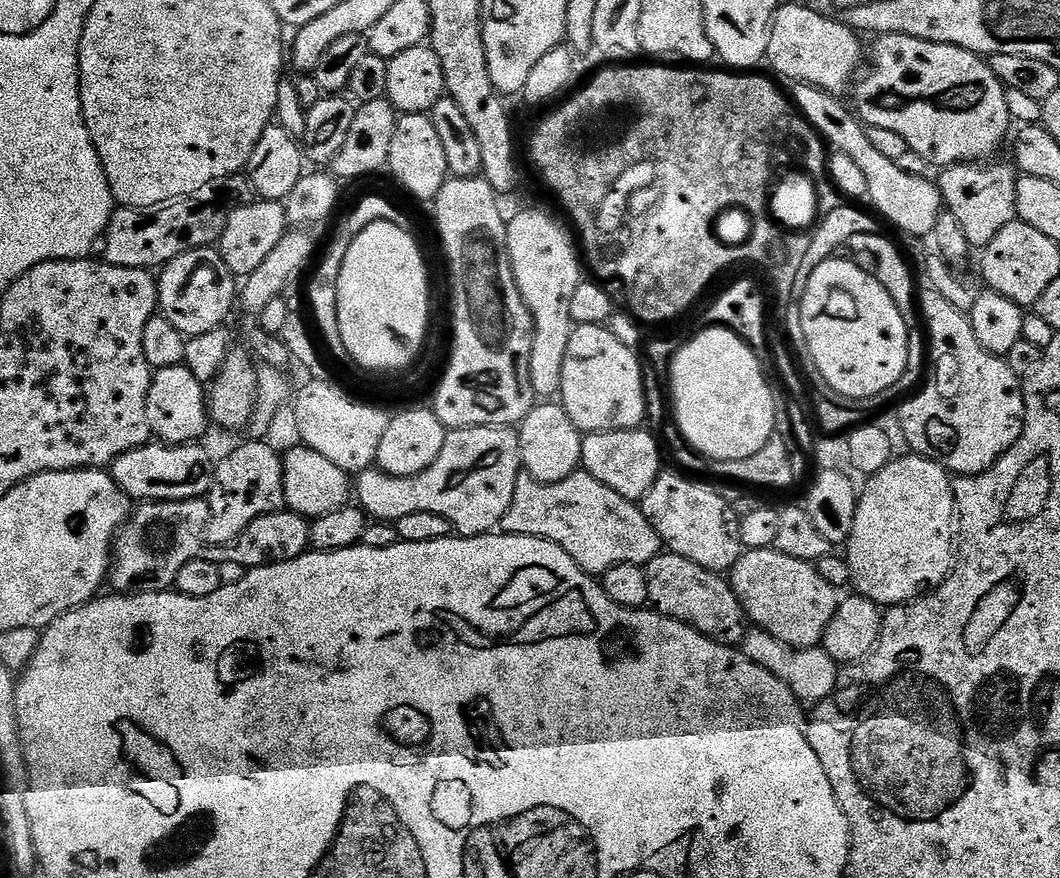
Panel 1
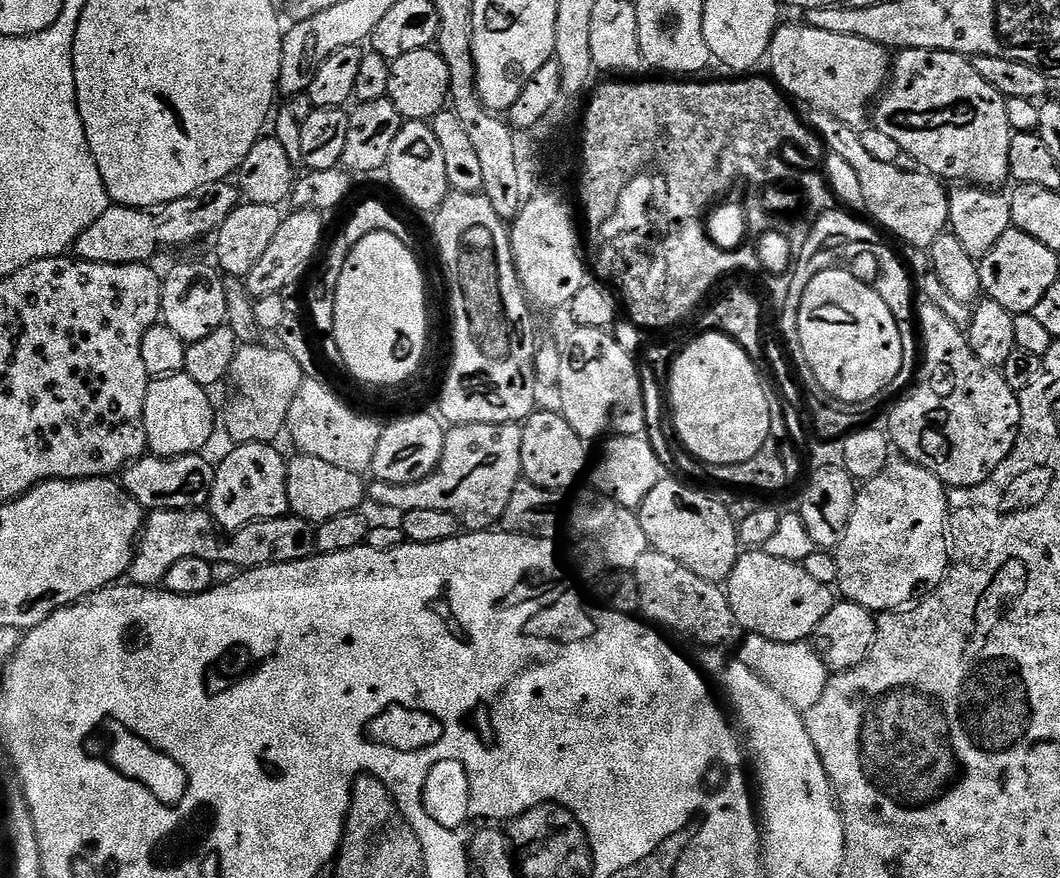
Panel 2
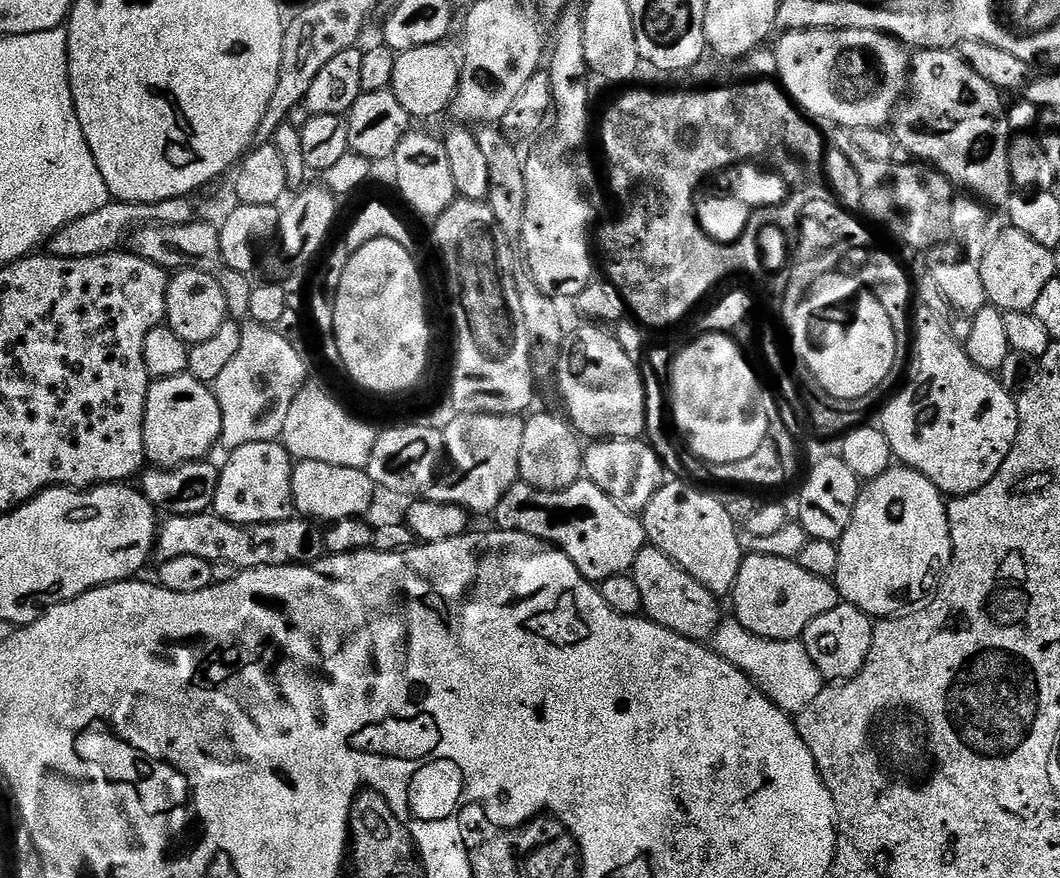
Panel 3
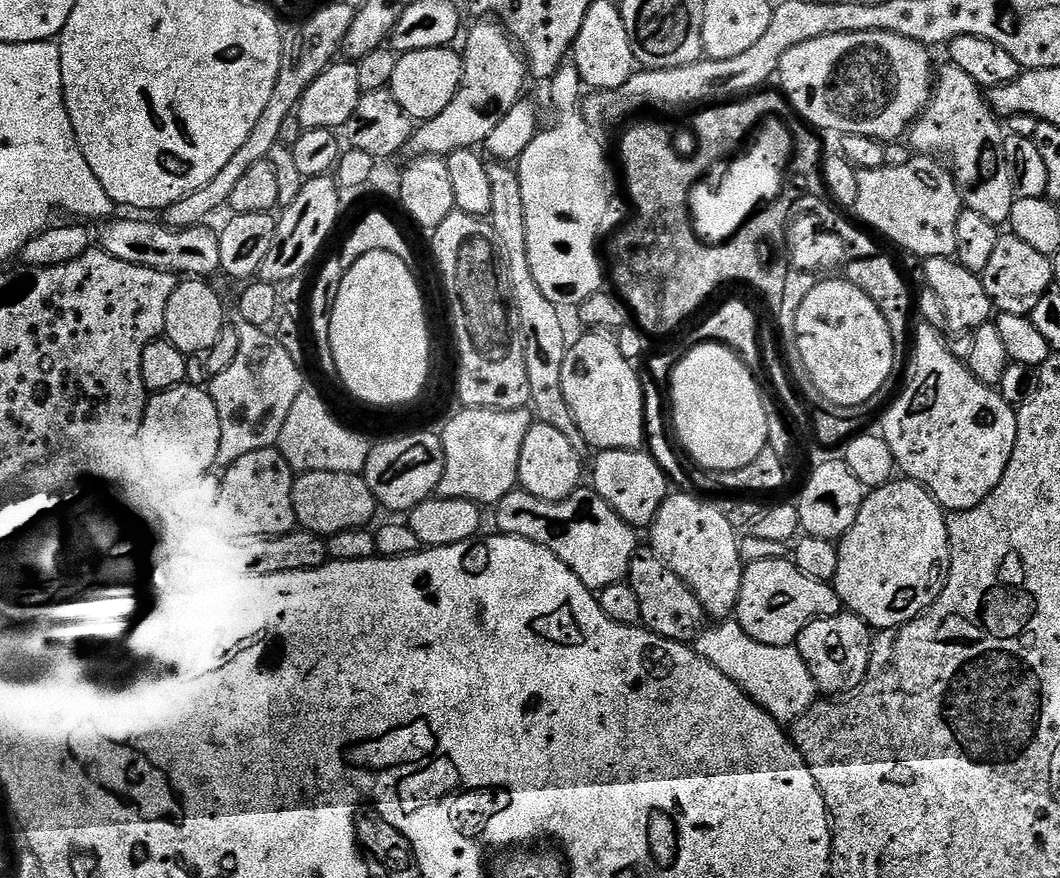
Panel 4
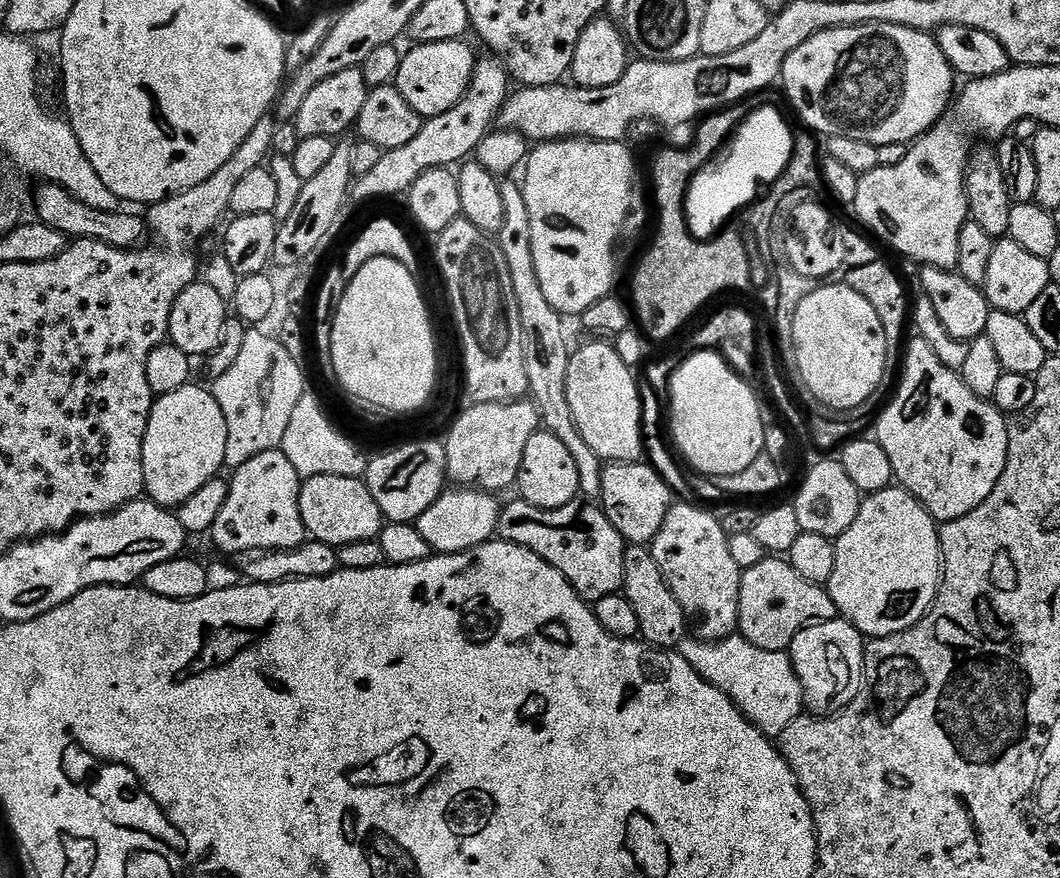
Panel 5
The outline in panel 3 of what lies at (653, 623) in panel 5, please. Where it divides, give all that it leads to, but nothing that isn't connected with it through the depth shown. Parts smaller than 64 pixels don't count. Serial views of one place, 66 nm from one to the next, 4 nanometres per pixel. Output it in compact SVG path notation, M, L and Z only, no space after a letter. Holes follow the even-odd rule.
M647 546L641 550L630 571L632 581L642 594L643 615L654 624L674 630L697 642L708 642L715 637L722 623L717 593L695 580L682 566L675 564L662 550Z

